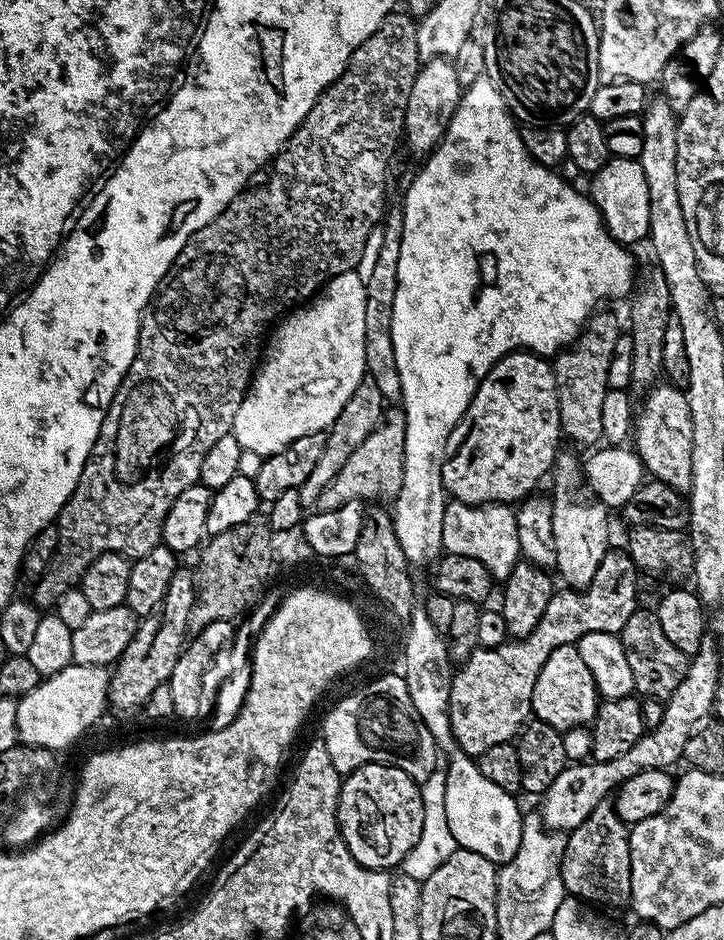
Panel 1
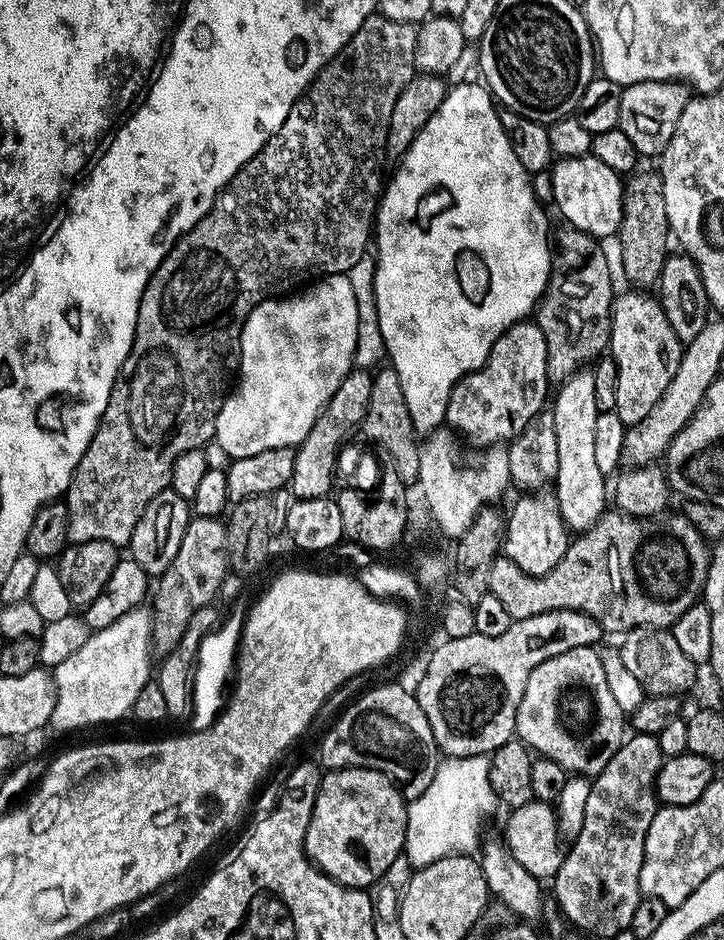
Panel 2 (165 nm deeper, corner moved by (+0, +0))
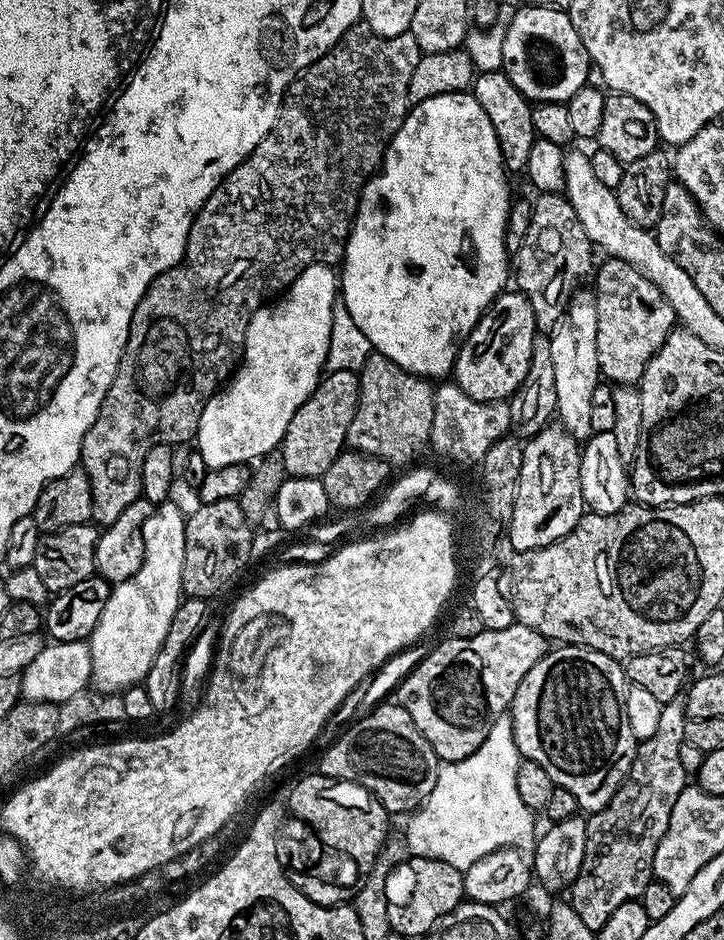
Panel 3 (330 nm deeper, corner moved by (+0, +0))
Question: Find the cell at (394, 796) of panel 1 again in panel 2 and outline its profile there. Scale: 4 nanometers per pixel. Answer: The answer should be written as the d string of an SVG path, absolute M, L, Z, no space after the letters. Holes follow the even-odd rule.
M337 768L320 777L304 853L330 879L368 890L404 850L408 804L395 782L373 768Z

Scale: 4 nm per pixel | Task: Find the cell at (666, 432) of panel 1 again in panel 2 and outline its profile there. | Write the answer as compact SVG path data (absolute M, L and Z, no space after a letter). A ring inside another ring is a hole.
M644 290L628 291L632 292L624 292L621 296L619 293L613 299L612 333L608 339L610 355L618 370L618 394L614 411L618 414L618 418L622 418L625 426L638 424L650 413L650 408L662 398L666 388L670 386L671 379L678 371L679 362L685 350L685 345L681 344L680 339L674 334L659 299Z

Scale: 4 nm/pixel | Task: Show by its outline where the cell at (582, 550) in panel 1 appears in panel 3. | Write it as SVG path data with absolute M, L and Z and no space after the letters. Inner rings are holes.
M591 291L573 292L559 320L560 325L550 332L550 355L554 358L556 416L577 442L584 442L593 435L590 426L590 401L594 398L594 390L602 383L596 349L598 314L595 295Z

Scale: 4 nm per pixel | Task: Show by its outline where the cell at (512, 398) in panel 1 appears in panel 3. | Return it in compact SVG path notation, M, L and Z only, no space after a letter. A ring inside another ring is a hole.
M501 291L489 304L474 330L460 345L454 365L454 383L476 400L508 400L522 386L538 335L538 318L531 299L520 292Z

